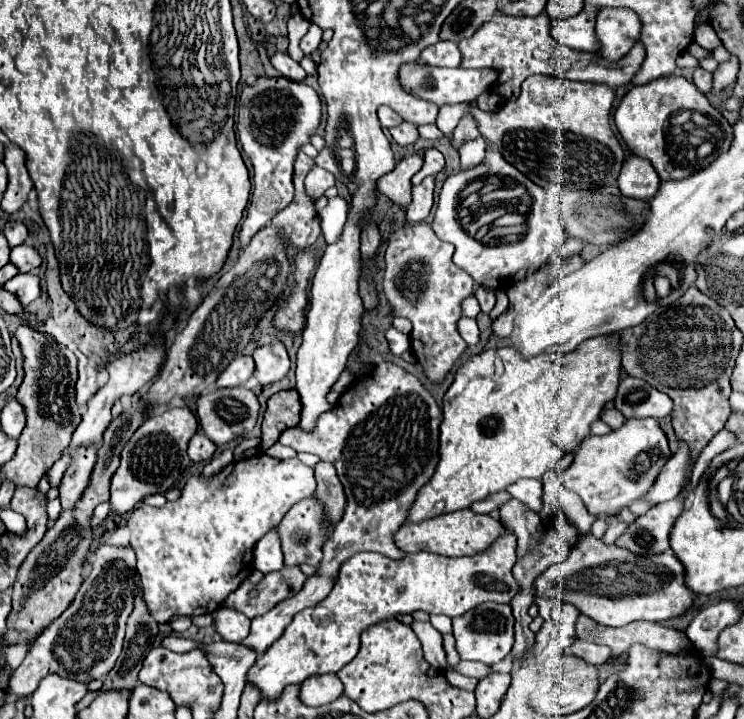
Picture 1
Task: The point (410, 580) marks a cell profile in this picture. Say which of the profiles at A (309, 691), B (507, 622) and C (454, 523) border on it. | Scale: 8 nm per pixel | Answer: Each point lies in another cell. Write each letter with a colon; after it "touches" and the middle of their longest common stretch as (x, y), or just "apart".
A: touches (317, 674)
B: touches (480, 604)
C: touches (455, 556)

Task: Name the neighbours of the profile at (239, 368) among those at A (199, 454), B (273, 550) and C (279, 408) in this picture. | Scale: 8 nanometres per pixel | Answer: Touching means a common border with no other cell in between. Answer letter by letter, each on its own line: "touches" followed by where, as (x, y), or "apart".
A: apart
B: apart
C: apart

